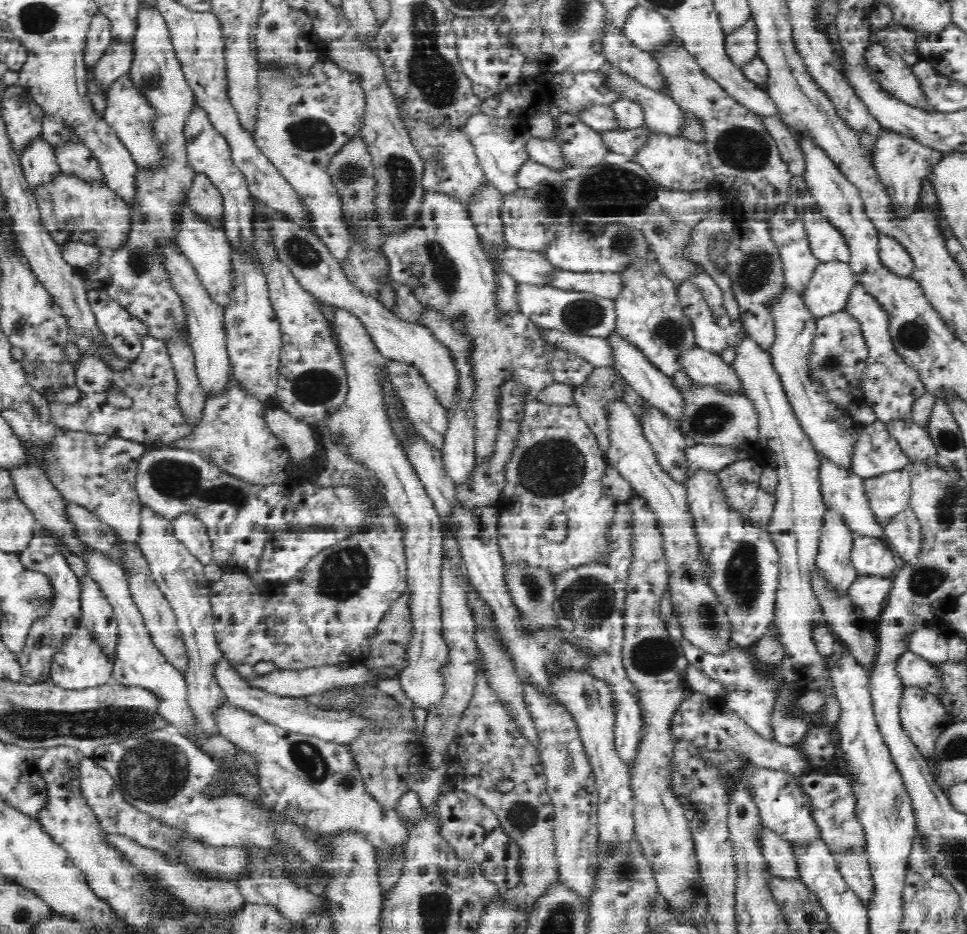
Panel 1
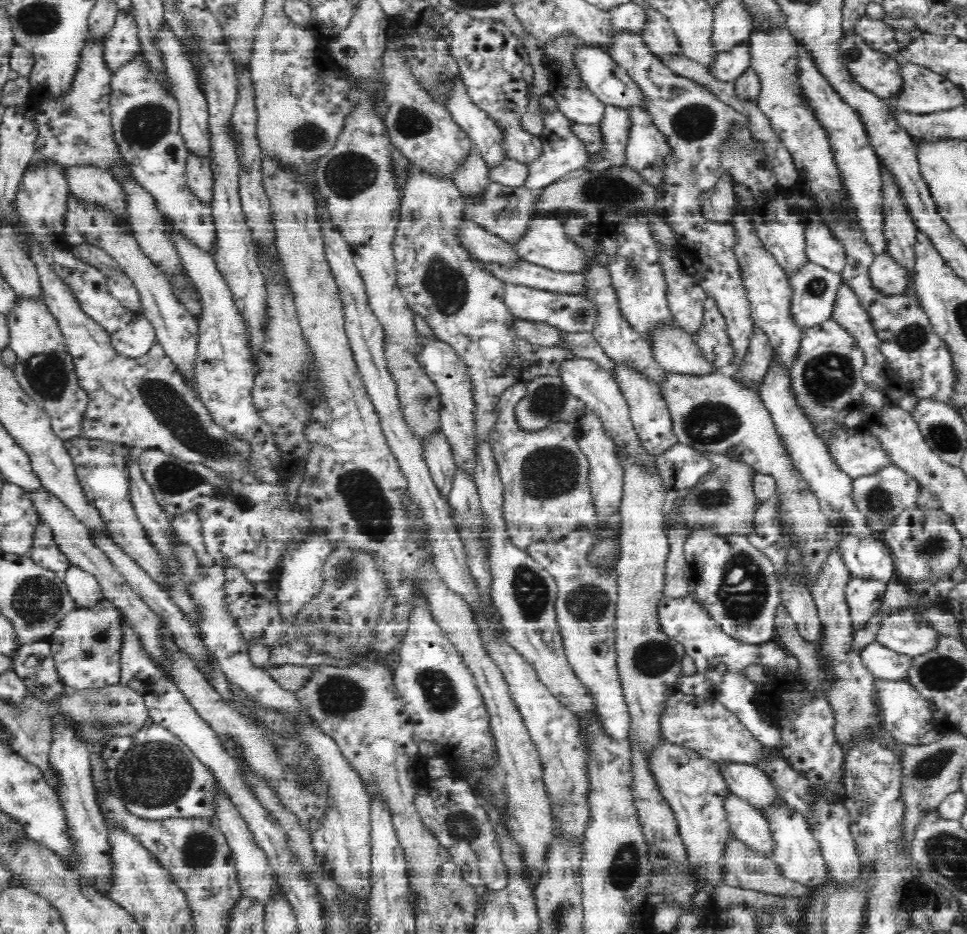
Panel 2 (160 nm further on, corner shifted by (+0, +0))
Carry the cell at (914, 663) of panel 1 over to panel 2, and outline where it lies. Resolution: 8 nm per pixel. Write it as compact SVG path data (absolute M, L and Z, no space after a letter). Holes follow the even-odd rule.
M877 640L865 646L859 653L863 665L875 679L886 681L908 680L913 657L890 650Z

